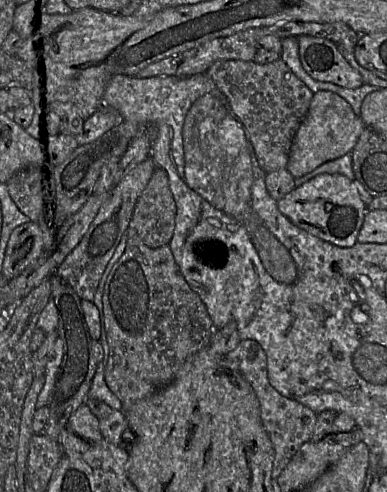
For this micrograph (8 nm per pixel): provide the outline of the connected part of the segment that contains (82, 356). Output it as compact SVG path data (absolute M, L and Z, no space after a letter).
M56 273L50 276L51 296L58 311L58 338L63 341L63 358L55 376L55 383L47 401L49 417L42 433L59 441L62 430L67 428L69 417L81 405L86 403L93 376L98 362L93 354L93 339L89 333L83 309L82 299Z

